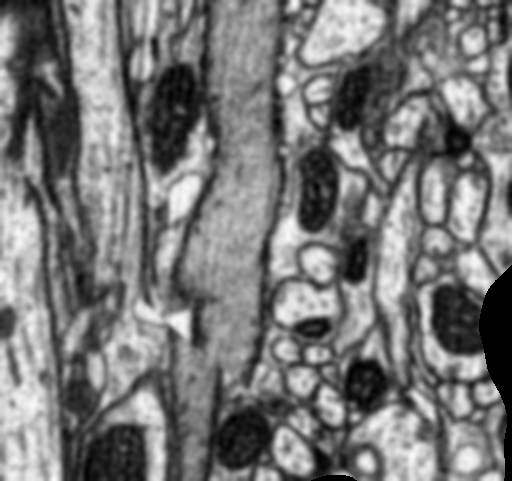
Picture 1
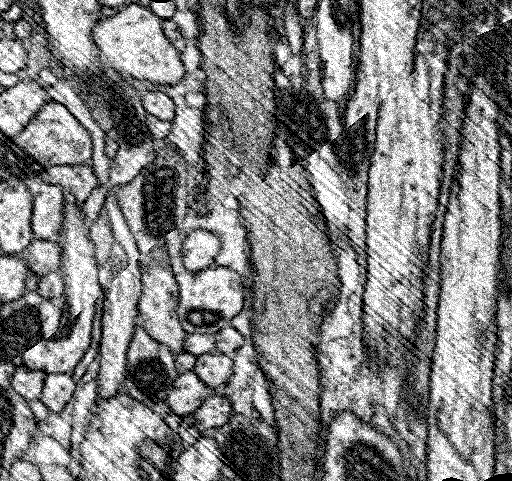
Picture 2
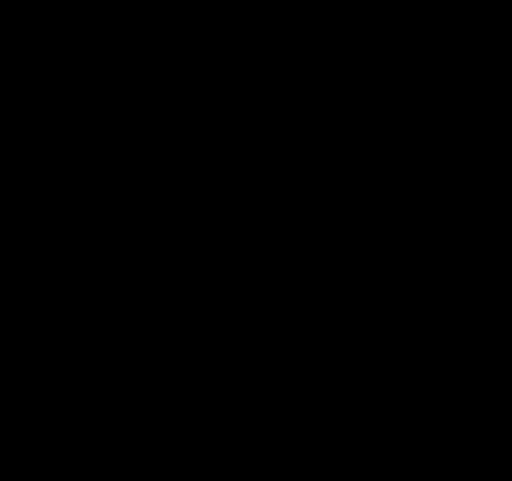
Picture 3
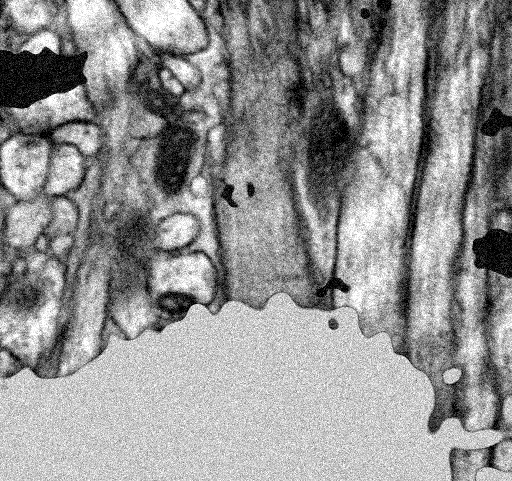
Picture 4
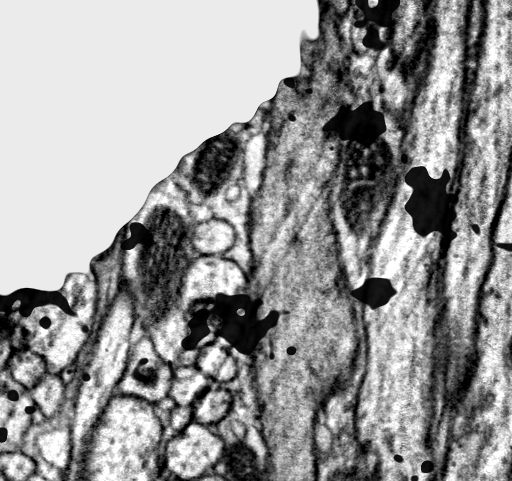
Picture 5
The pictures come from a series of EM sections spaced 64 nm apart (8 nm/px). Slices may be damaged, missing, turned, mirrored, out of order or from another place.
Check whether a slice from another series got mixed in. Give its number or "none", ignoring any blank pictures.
none

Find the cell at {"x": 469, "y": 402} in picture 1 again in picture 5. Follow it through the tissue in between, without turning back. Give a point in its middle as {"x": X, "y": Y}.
{"x": 49, "y": 393}

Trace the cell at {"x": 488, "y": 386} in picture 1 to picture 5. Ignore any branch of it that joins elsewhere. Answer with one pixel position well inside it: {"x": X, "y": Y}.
{"x": 27, "y": 369}

